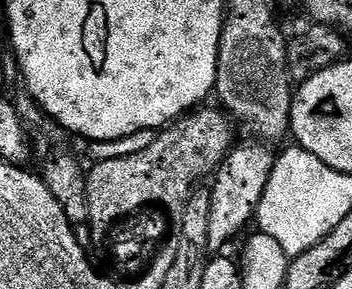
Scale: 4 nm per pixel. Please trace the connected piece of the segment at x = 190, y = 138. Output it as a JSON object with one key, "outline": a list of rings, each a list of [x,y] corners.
{"outline":[[[199,107],[193,114],[187,114],[163,127],[148,150],[140,150],[140,154],[128,154],[128,158],[100,160],[93,165],[94,169],[89,169],[86,178],[90,211],[88,228],[94,231],[95,237],[100,238],[106,223],[116,222],[121,212],[128,212],[130,208],[150,200],[159,200],[170,208],[170,212],[174,212],[176,218],[184,218],[186,208],[192,204],[190,191],[194,183],[201,176],[209,177],[217,172],[218,165],[235,143],[236,128],[229,115],[217,107],[206,107]]]}

